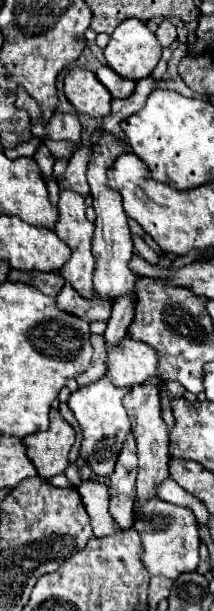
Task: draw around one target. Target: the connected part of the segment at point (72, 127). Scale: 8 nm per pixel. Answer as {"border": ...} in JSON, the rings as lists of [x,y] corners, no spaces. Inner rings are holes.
{"border":[[[20,88],[18,90],[18,100],[16,100],[18,108],[26,108],[30,112],[32,118],[32,134],[38,138],[52,138],[52,140],[80,140],[80,122],[76,116],[70,114],[60,114],[56,112],[48,124],[42,122],[40,110],[36,106],[36,102],[32,98],[28,98],[28,94]]]}

